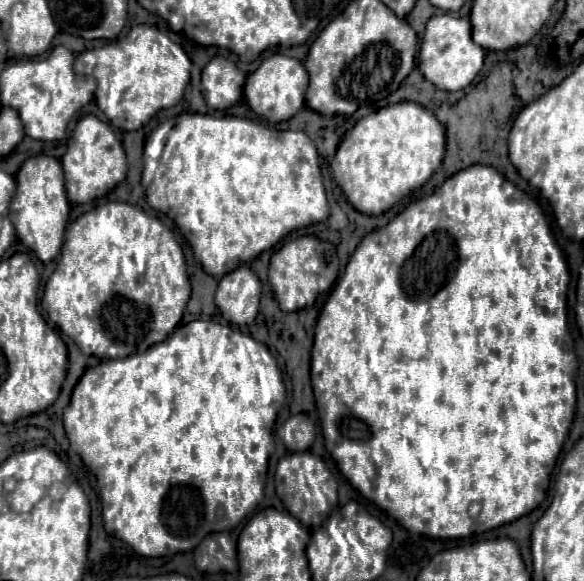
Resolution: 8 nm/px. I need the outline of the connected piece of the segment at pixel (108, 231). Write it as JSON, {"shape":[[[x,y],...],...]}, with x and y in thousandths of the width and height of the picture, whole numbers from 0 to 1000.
{"shape":[[[197,346],[163,356],[115,391],[104,446],[77,491],[70,528],[146,611],[190,618],[245,608],[296,573],[296,566],[310,556],[324,508],[327,487],[317,466],[313,432],[296,401],[241,356]]]}

